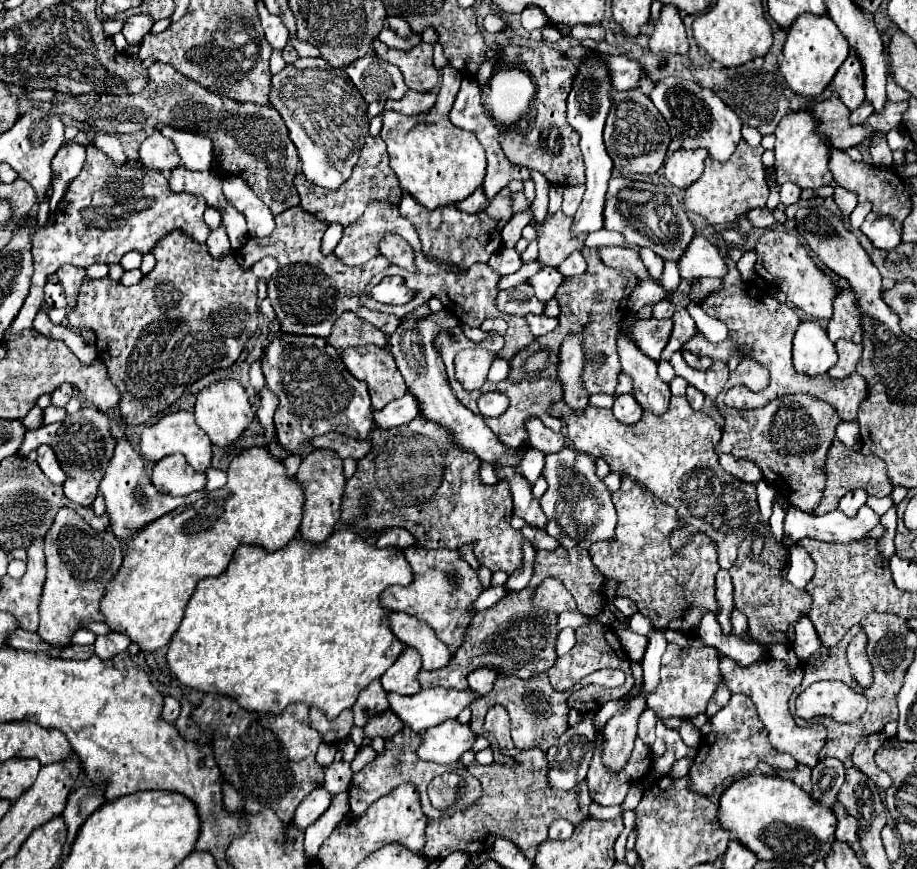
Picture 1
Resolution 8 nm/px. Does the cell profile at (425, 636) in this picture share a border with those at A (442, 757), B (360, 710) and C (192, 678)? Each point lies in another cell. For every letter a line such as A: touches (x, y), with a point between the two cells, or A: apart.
A: apart
B: apart
C: touches (392, 630)

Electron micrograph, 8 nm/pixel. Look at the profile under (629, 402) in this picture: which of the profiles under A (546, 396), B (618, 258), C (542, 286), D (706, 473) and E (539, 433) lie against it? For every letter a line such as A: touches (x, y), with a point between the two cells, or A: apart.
A: apart
B: apart
C: apart
D: touches (625, 423)
E: apart

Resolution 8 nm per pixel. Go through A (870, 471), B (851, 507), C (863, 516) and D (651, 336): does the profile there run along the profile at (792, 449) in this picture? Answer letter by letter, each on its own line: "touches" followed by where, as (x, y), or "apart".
A: touches (825, 474)
B: apart
C: touches (800, 508)
D: apart

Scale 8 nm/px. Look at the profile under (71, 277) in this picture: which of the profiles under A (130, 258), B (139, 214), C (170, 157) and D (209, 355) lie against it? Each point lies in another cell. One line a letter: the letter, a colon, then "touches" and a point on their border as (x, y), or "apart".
A: apart
B: touches (70, 264)
C: apart
D: touches (77, 294)

